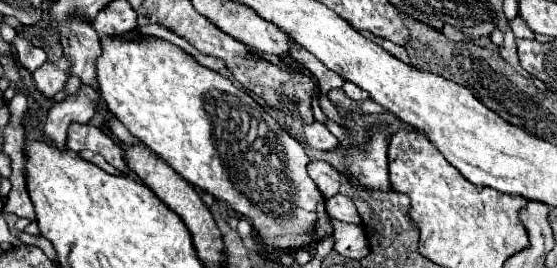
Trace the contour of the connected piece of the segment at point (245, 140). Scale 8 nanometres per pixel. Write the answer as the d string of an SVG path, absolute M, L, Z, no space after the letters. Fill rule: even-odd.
M103 36L101 48L103 52L97 58L99 92L115 118L187 182L211 192L217 200L225 200L235 212L249 218L265 246L293 250L333 232L329 214L325 212L325 198L307 174L309 158L305 148L293 140L249 92L237 88L219 72L201 66L183 48L163 38L129 44L129 40L117 40L117 36Z

